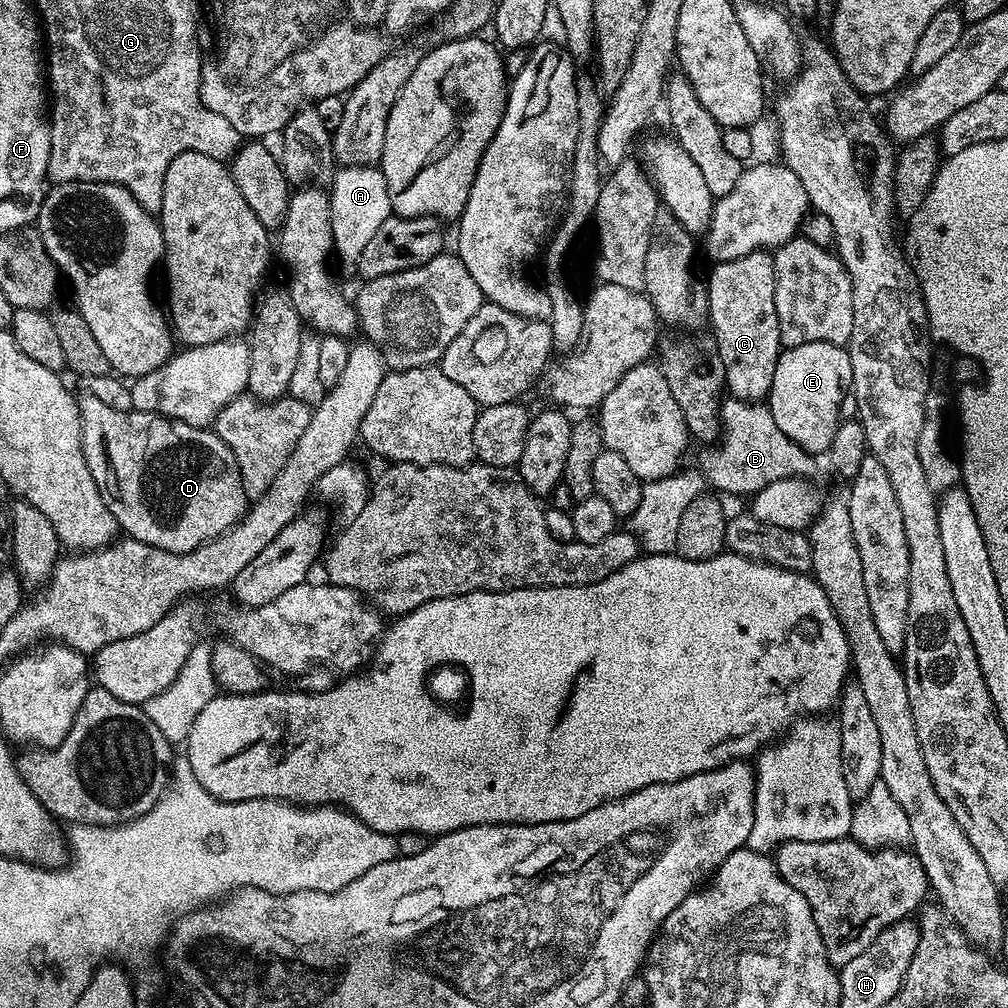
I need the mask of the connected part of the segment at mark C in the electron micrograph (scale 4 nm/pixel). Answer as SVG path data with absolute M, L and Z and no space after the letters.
M761 250L715 265L709 276L708 318L724 367L724 383L735 399L760 402L774 382L774 370L782 351L778 312L775 309L773 253Z

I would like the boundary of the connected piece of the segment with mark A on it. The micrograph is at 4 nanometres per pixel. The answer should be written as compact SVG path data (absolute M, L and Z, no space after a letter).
M341 167L336 171L330 182L332 190L328 192L334 252L340 255L342 263L356 266L362 258L362 250L366 250L366 242L370 242L385 218L392 214L392 203L384 173L377 167Z

